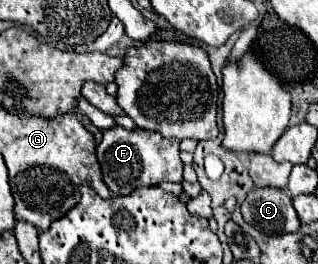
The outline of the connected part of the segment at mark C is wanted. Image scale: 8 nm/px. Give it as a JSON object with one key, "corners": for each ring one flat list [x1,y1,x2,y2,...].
{"corners":[[275,187,251,189,241,203,241,213,251,227,265,235,293,233,301,225,287,191]]}

